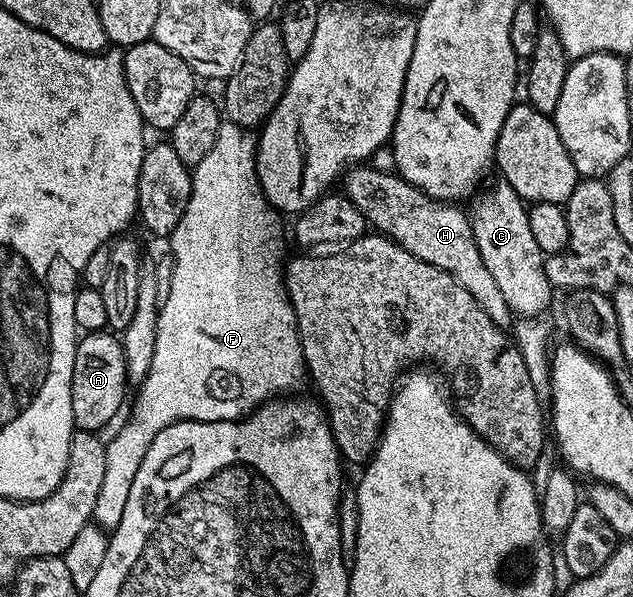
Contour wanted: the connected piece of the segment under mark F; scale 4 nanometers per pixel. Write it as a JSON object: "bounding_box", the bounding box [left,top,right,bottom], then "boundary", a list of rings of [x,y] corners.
{"bounding_box":[93,123,307,518],"boundary":[[[222,123],[215,146],[211,146],[207,158],[192,169],[192,174],[193,189],[187,210],[183,210],[179,226],[175,226],[173,235],[167,240],[173,258],[171,294],[160,301],[150,372],[136,389],[137,401],[129,421],[117,432],[118,438],[125,440],[133,452],[110,450],[107,454],[103,486],[93,511],[97,518],[116,518],[123,514],[129,483],[135,478],[135,470],[139,470],[139,462],[143,462],[143,453],[151,442],[155,442],[159,430],[167,430],[167,426],[180,420],[239,420],[278,394],[292,393],[289,391],[307,376],[301,340],[297,336],[295,310],[285,289],[279,213],[266,200],[261,183],[257,181],[254,133],[237,124]]]}

